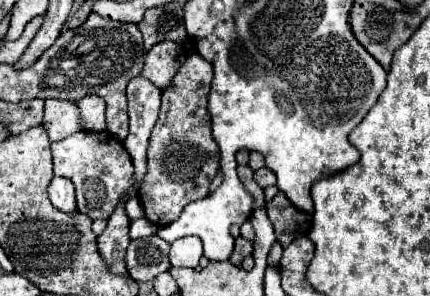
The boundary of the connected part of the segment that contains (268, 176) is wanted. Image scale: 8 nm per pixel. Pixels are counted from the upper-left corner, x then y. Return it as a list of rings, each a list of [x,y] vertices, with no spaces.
[[[260,168],[254,172],[254,180],[262,186],[262,188],[268,188],[268,186],[274,186],[276,184],[276,176],[272,170],[268,168]]]

